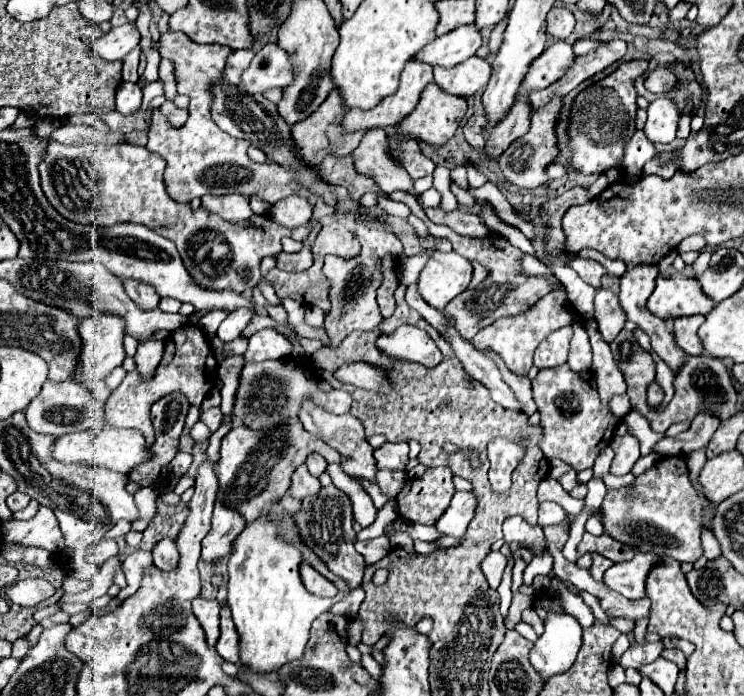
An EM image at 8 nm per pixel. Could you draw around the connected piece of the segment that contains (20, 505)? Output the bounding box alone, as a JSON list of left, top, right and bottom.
[6,491,28,511]

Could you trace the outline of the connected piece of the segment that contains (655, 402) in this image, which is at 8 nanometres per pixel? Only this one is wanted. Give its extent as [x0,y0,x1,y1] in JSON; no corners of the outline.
[648,381,664,407]

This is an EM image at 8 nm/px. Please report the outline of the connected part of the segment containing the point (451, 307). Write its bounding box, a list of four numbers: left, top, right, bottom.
[390,193,554,339]

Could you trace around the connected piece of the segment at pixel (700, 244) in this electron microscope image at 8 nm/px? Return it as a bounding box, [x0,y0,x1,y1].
[678,235,706,251]

